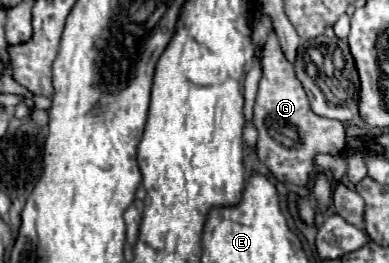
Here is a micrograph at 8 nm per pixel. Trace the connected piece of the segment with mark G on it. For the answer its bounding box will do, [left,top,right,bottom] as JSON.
[254,33,346,185]

